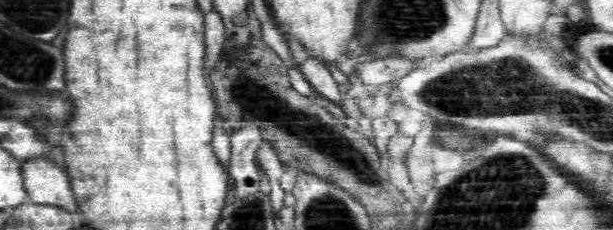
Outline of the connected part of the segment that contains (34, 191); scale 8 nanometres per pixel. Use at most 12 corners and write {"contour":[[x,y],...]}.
{"contour":[[64,165],[19,167],[30,202],[78,213]]}

